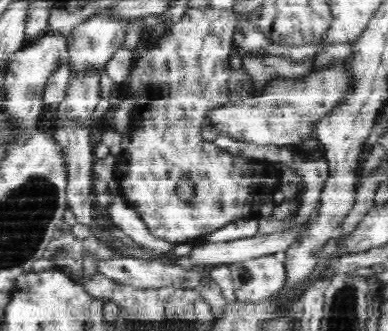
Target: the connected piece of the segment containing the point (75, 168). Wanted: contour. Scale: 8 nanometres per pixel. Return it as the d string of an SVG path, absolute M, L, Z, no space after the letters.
M67 123L65 127L61 127L55 133L55 141L59 148L63 150L63 160L65 160L65 168L67 168L67 187L66 196L68 199L69 211L75 214L77 222L85 226L93 226L93 203L94 193L92 184L93 165L96 163L94 148L91 147L90 129L79 123Z

